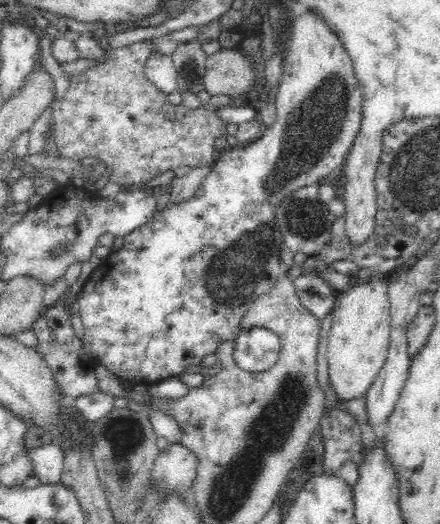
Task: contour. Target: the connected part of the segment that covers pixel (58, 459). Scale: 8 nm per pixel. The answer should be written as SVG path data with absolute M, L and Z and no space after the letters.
M58 442L45 443L37 448L28 448L28 455L34 467L34 476L44 484L61 482L64 453Z

